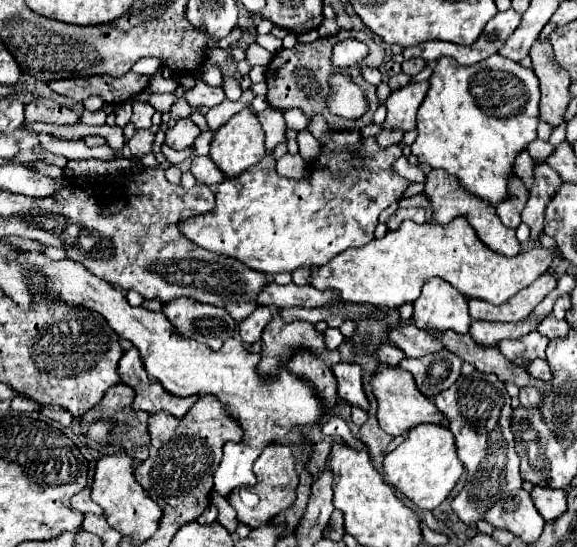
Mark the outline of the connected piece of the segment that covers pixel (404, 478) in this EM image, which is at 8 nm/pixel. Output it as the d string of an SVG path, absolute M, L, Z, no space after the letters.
M417 425L409 431L407 439L383 459L383 471L389 485L399 489L419 509L439 507L463 473L463 465L457 457L453 433L441 425Z

